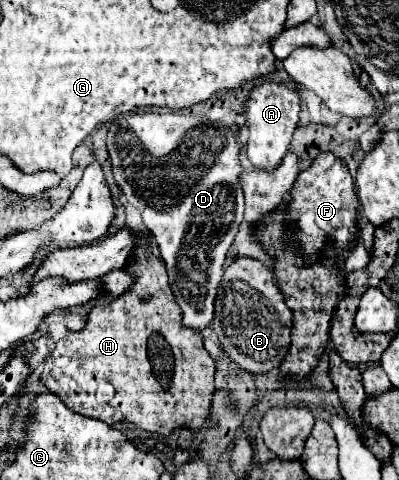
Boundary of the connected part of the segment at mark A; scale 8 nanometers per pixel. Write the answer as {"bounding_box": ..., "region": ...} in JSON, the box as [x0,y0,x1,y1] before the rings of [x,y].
{"bounding_box":[243,80,301,170],"region":[[[263,80],[251,88],[249,98],[243,102],[243,116],[245,116],[243,128],[249,132],[245,152],[253,166],[263,170],[273,170],[279,166],[279,162],[287,154],[291,136],[297,130],[299,112],[301,112],[301,96],[295,84]]]}

